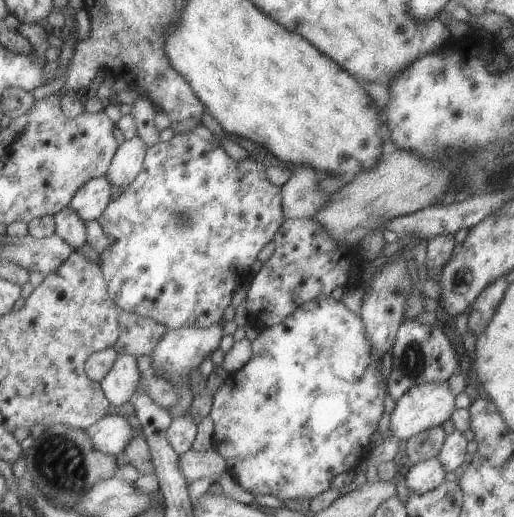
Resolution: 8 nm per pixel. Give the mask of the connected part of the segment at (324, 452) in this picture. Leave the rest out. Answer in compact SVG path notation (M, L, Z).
M331 295L317 297L307 302L302 302L291 314L277 324L257 329L256 338L250 342L252 356L236 371L230 373L223 383L212 393L212 403L208 415L213 421L213 444L215 450L225 461L225 470L251 495L270 494L281 501L304 498L311 500L320 492L329 488L329 483L340 472L347 472L353 466L360 464L367 458L368 452L373 447L371 434L378 428L378 420L383 412L383 398L387 395L386 379L382 377L379 360L370 351L370 342L366 337L364 322L359 312L347 309L340 300L335 300Z

